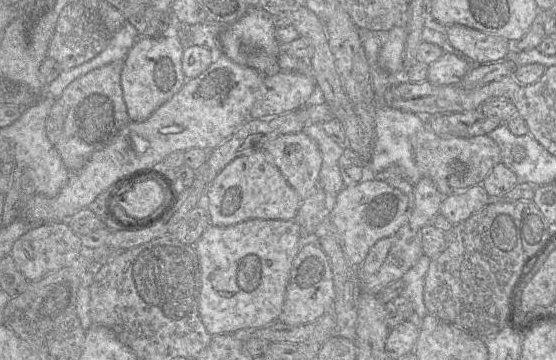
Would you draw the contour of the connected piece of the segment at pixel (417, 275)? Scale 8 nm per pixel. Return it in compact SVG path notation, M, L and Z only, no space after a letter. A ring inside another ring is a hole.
M423 254L401 278L405 284L402 295L412 302L414 319L417 321L422 320L428 312L424 303L424 285L430 262L431 259Z

